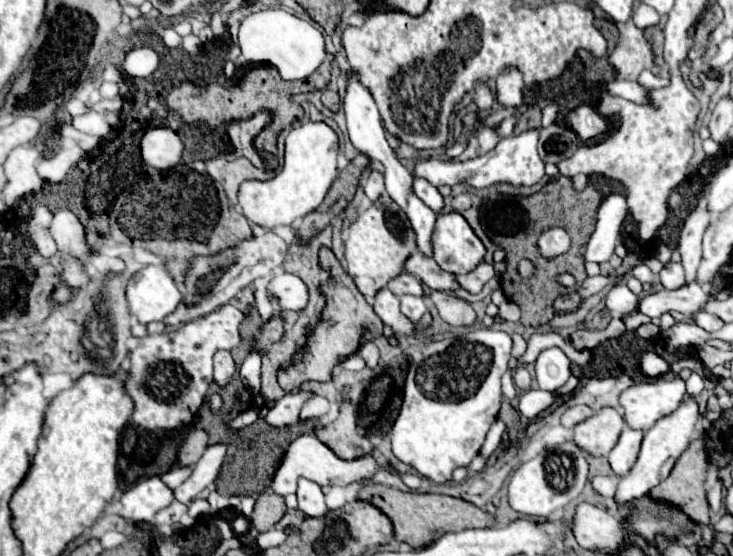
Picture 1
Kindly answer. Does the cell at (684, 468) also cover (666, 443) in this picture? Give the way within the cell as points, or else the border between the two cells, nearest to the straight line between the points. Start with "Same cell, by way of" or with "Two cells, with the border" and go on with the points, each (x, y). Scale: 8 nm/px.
Two cells, with the border (647, 496), (652, 488), (660, 485), (660, 482), (663, 482), (670, 475), (677, 459), (688, 449), (691, 439), (695, 435)

